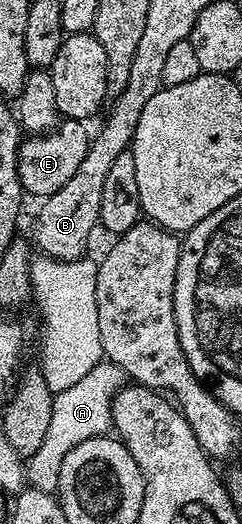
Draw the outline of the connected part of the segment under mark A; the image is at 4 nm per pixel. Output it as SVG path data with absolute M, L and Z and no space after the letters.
M103 360L98 363L96 368L92 368L92 372L88 372L88 376L82 377L77 384L72 384L72 388L64 388L64 392L54 395L52 421L48 423L48 432L44 435L44 444L40 444L40 448L36 448L36 452L32 452L32 456L25 459L24 462L25 481L28 483L29 489L57 495L60 484L60 464L64 464L64 456L68 456L68 452L72 452L72 448L76 448L76 444L84 444L84 440L101 438L111 433L114 424L112 404L114 398L122 390L122 387L127 385L127 382L125 372L115 362Z

